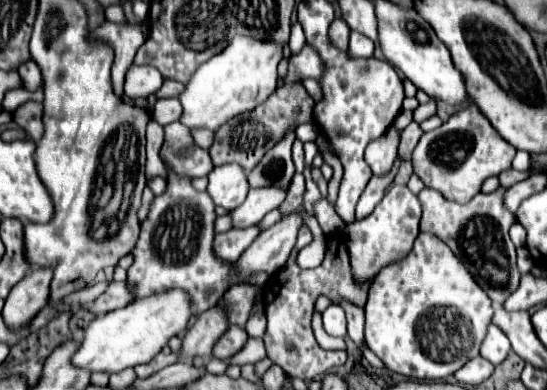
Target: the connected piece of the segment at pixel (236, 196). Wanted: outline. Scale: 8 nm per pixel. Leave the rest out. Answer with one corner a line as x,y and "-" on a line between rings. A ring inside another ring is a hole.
238,164
218,166
208,174
208,194
216,206
226,208
228,212
238,208
248,194
246,172

